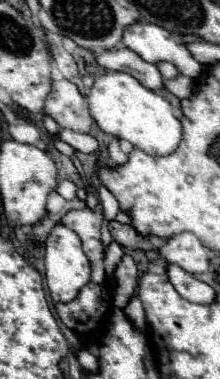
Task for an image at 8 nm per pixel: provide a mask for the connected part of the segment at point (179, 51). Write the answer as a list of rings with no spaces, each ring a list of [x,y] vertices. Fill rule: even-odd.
[[[134,23],[126,27],[122,43],[148,63],[160,63],[160,61],[174,63],[180,69],[180,73],[190,79],[196,79],[202,73],[200,63],[192,59],[186,45],[178,43],[170,31],[158,25]]]

